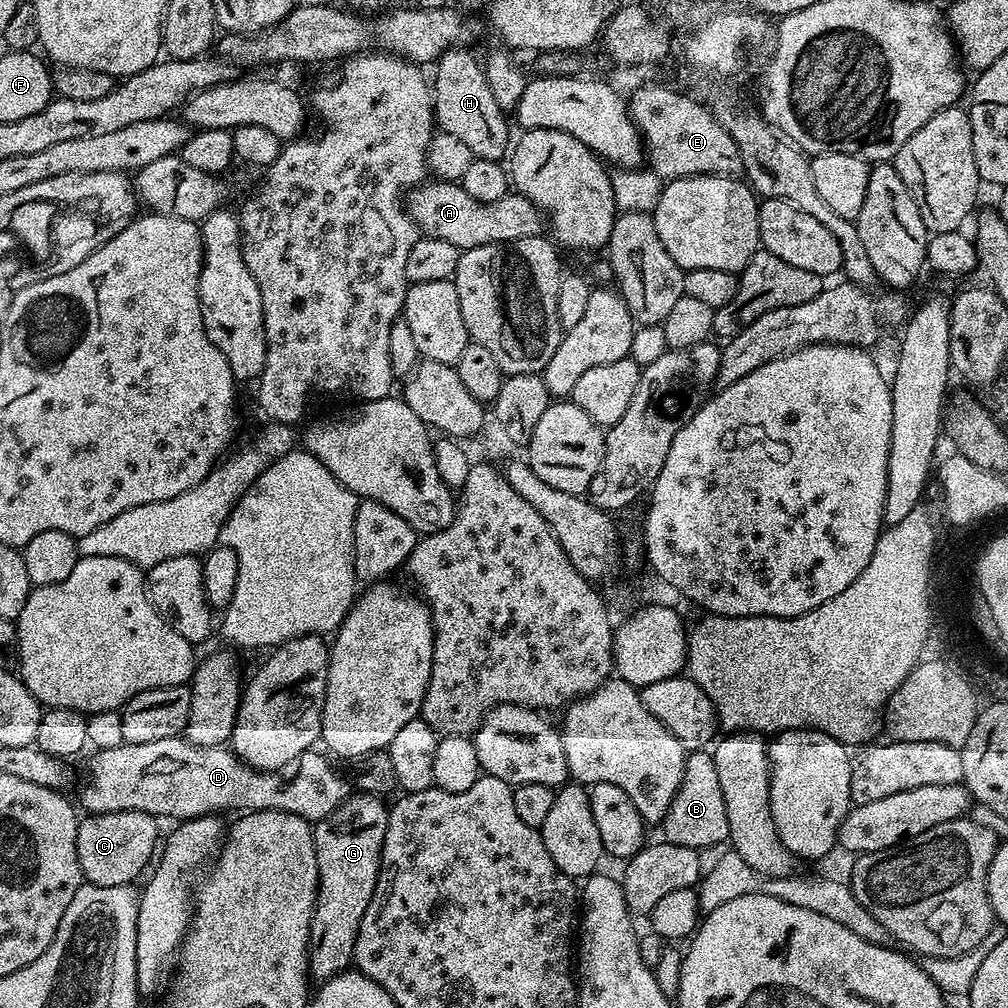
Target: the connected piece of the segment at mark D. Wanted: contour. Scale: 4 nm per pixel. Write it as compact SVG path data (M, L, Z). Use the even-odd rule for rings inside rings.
M183 735L171 736L170 738L158 738L158 742L138 742L137 744L123 744L122 746L114 746L114 750L99 750L95 753L96 757L88 764L88 785L84 788L84 793L81 794L80 800L84 803L84 812L95 814L97 812L125 812L126 810L134 810L135 812L145 812L157 818L163 816L173 816L173 821L183 822L193 820L199 816L211 816L213 814L225 814L224 812L232 812L235 808L244 808L245 813L250 812L265 812L266 810L274 810L275 812L289 812L295 816L301 816L303 820L315 822L324 820L336 808L340 807L350 795L350 784L347 779L344 780L336 773L336 768L331 764L333 761L329 759L323 751L309 750L304 752L298 758L291 760L282 766L276 768L273 772L261 772L259 768L251 768L247 762L239 755L236 756L231 752L231 747L228 746L202 746L201 744L191 744Z

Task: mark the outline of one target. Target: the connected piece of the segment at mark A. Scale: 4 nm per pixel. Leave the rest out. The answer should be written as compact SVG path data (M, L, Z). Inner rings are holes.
M441 179L411 189L406 196L406 207L412 215L412 221L424 236L442 238L461 250L539 236L546 228L545 217L538 206L530 202L530 198L509 194L498 198L498 202L478 202L478 198L470 198L470 194L466 194L459 183Z

